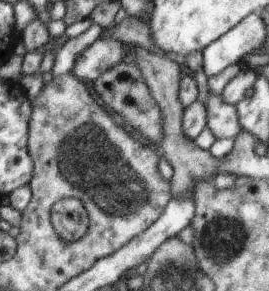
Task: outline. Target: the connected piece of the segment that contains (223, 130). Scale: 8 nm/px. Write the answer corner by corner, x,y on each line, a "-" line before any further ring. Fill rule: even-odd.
208,92
208,101
205,104
207,111
206,126
213,132
215,138
236,138
242,132
241,121
235,106
223,102
223,94
215,96

